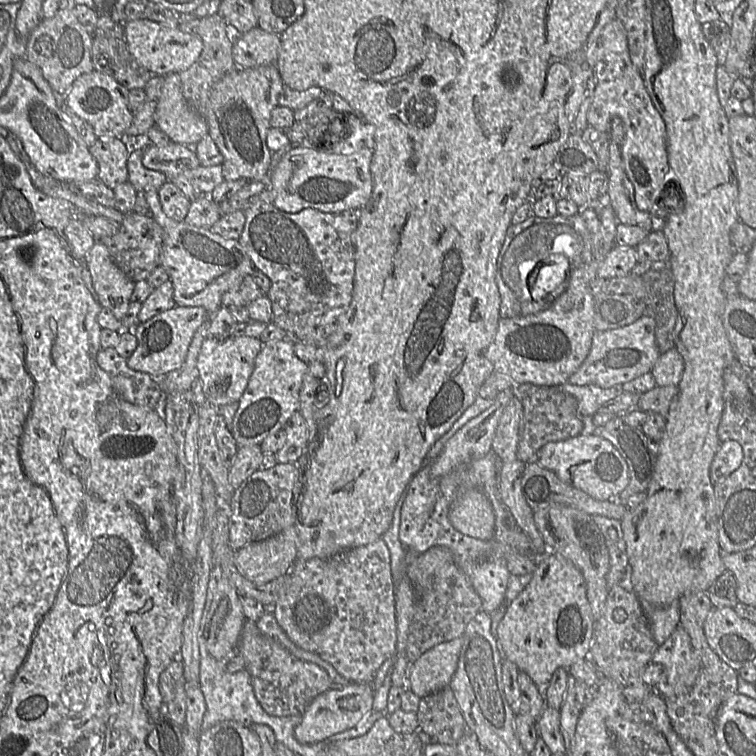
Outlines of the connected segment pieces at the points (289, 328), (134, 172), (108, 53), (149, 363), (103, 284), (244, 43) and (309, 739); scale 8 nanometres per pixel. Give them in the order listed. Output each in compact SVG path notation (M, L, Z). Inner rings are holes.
M265 188L250 197L242 211L245 224L238 241L253 267L271 281L267 293L272 305L271 323L285 330L289 337L308 344L321 341L313 340L318 336L327 339L336 330L338 318L347 310L352 300L355 275L352 234L358 224L358 210L323 213L306 208L297 213L288 213L274 206L273 193L269 188Z
M145 148L133 149L127 160L128 182L139 192L157 190L168 181L167 176L144 167L142 157Z
M100 13L91 37L95 71L113 77L129 91L146 86L153 75L141 67L129 52L124 24L114 21L108 13Z
M175 306L126 330L132 331L137 338L136 349L127 358L128 367L155 378L163 378L169 372L179 369L185 361L193 336L209 320L209 316L203 307Z
M96 242L83 259L91 273L97 301L122 319L131 302L135 282L115 264L102 242Z
M256 26L235 38L234 62L242 69L273 64L279 54L280 43L280 35L266 32Z
M351 684L320 694L308 706L295 728L297 741L301 744L315 744L355 727L372 712L374 695L375 689L371 684Z

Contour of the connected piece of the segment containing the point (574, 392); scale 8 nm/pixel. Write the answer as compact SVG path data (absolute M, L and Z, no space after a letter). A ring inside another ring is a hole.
M566 382L558 387L561 387L564 392L575 397L579 413L583 418L590 419L600 407L623 392L621 386L616 385L609 389L604 389L595 385L580 386Z

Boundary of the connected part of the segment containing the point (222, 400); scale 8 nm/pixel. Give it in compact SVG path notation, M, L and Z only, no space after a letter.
M248 336L205 338L197 359L197 371L206 401L217 408L238 402L247 387L262 346L259 338Z

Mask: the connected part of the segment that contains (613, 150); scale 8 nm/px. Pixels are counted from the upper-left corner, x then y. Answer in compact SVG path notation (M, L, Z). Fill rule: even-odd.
M613 118L609 132L609 162L606 171L607 191L606 202L613 208L618 221L624 225L637 225L647 229L655 230L653 227L653 216L640 211L634 202L634 189L627 178L620 146L625 134L623 123L620 118Z

